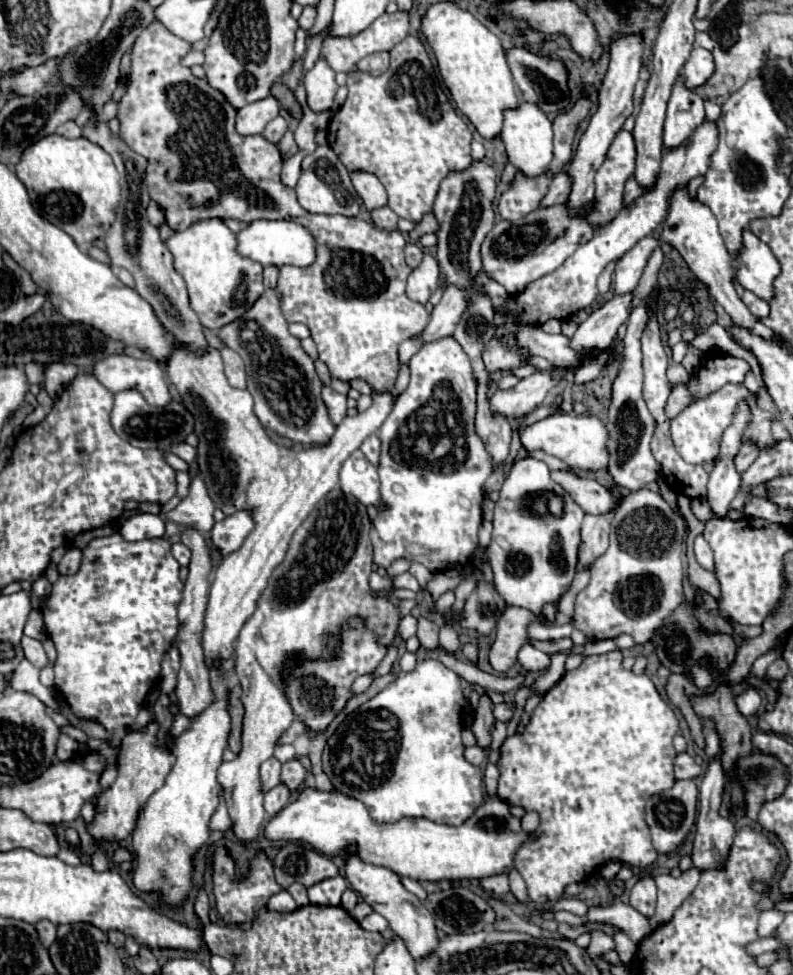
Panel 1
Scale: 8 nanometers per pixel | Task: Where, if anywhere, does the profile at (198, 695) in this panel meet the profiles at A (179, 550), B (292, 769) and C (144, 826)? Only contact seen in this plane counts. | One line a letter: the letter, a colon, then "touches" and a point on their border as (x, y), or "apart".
A: touches (190, 550)
B: apart
C: touches (211, 691)

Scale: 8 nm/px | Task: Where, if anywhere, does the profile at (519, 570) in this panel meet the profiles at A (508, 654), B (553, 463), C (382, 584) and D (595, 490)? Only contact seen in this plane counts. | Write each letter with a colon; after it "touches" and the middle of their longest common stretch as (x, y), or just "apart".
A: touches (524, 608)
B: touches (539, 459)
C: apart
D: touches (566, 492)

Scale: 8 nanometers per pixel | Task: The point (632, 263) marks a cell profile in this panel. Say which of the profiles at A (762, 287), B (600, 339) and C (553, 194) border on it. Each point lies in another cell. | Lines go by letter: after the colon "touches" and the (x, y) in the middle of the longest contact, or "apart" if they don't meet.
A: apart
B: touches (622, 293)
C: apart

